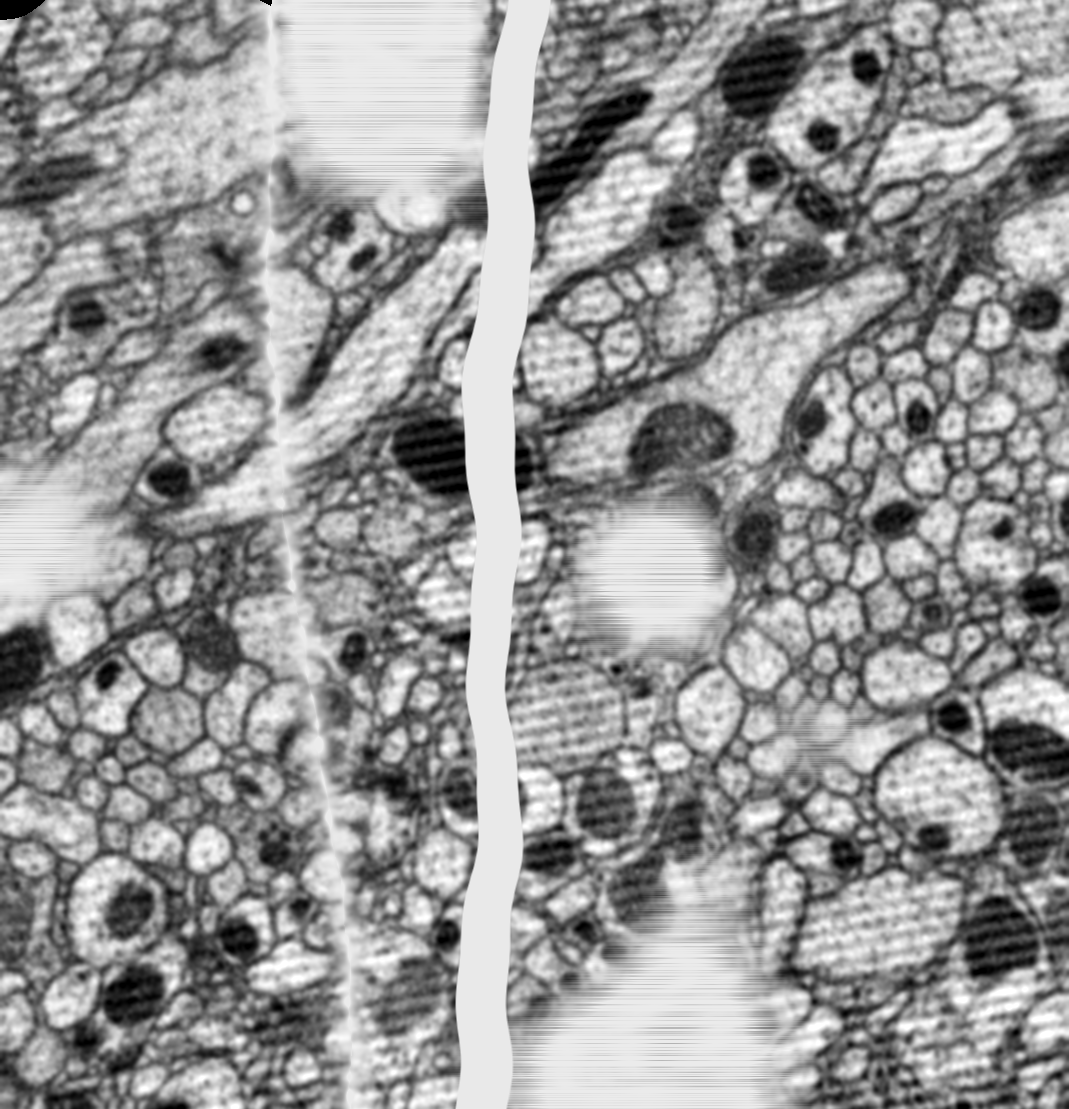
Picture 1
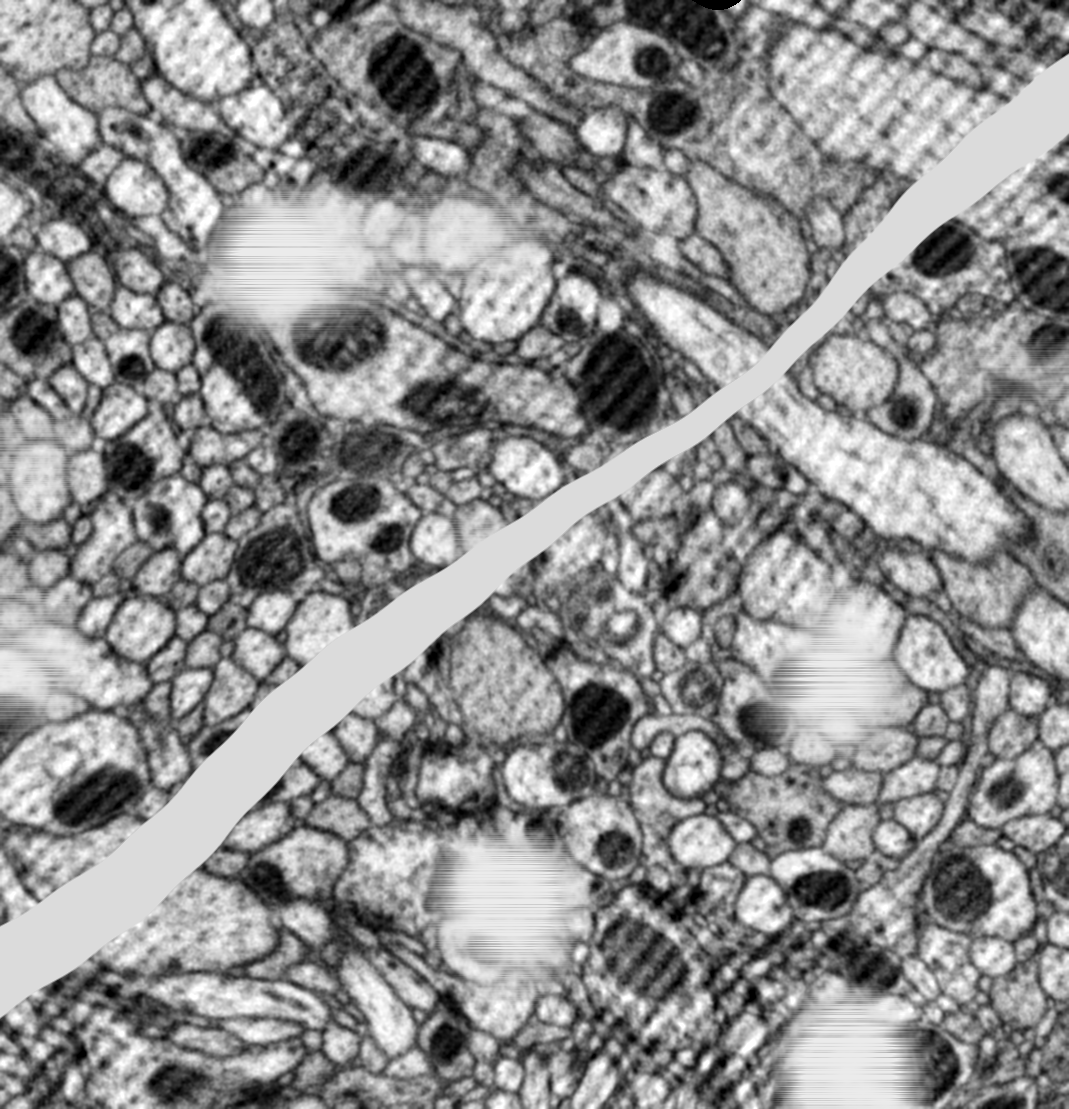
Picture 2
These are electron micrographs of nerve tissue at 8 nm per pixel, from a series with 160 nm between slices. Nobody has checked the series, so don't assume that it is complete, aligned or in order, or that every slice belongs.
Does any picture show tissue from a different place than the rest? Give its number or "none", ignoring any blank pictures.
none

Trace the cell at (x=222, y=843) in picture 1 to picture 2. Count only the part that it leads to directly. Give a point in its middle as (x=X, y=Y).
(x=891, y=841)

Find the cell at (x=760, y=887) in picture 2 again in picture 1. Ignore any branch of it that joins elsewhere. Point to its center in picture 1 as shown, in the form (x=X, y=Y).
(x=293, y=966)

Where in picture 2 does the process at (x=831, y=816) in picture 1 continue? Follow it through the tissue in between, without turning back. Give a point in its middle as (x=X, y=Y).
(x=258, y=829)

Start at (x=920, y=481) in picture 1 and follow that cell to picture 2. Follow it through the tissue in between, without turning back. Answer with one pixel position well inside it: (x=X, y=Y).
(x=120, y=409)

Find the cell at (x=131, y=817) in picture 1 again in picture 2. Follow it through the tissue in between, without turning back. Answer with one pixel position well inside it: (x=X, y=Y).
(x=916, y=777)

